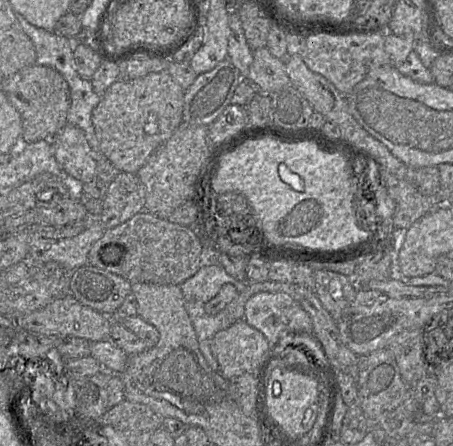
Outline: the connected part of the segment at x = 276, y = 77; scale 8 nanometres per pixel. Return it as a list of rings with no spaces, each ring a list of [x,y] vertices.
[[[267,47],[253,51],[253,62],[247,77],[254,81],[263,93],[274,93],[290,84],[284,60],[273,56]]]

